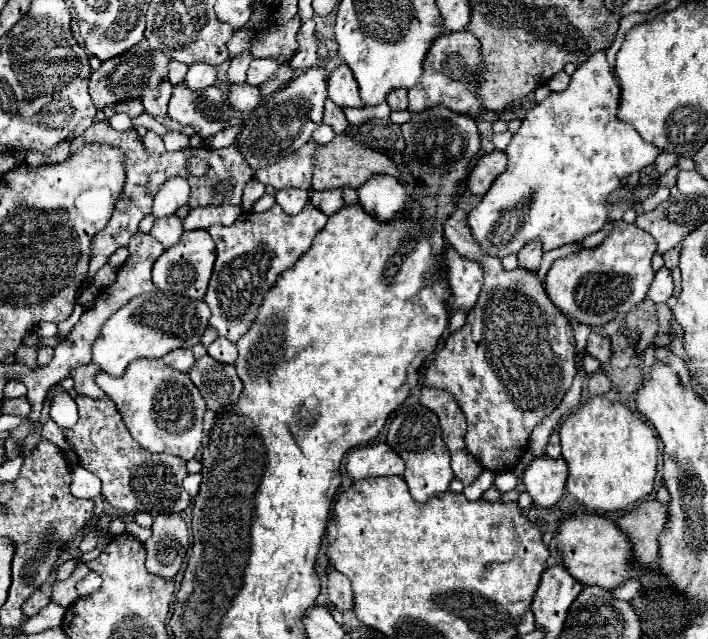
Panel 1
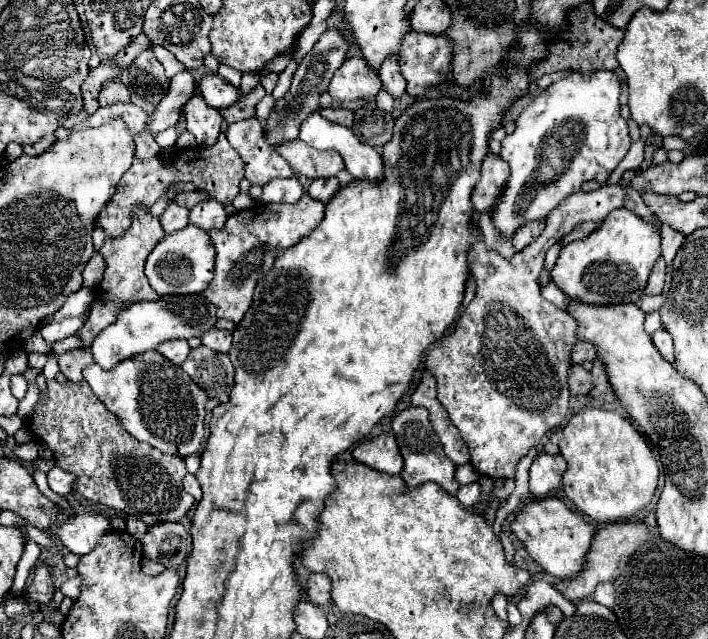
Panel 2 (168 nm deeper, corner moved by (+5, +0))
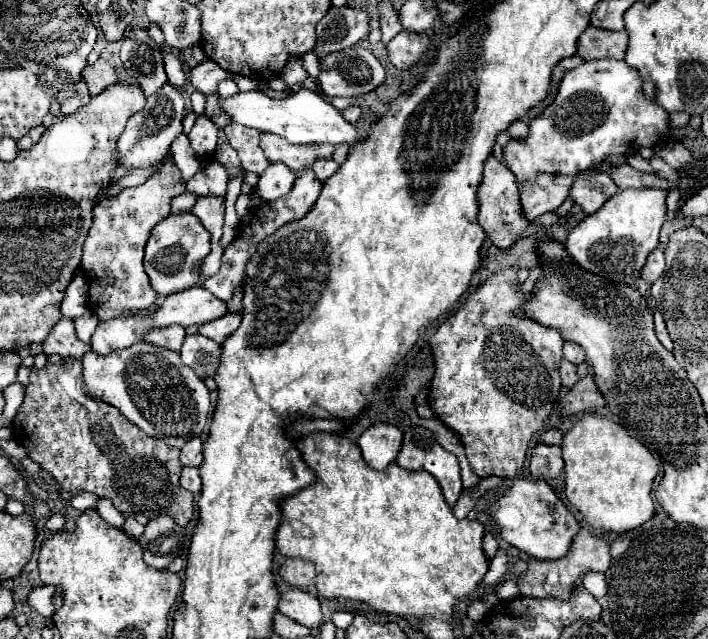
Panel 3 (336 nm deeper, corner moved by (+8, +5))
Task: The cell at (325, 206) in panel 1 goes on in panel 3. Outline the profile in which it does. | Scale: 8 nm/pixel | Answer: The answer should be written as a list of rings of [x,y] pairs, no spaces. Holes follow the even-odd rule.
[[[320,160],[312,164],[312,170],[320,182],[326,182],[328,176],[332,176],[338,170],[338,164],[334,160]]]

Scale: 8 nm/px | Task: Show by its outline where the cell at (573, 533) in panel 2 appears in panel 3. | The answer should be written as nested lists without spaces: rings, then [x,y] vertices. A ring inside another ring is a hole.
[[[514,480],[504,490],[504,496],[490,504],[490,516],[496,520],[500,536],[518,550],[530,554],[536,560],[558,560],[570,550],[570,542],[580,530],[578,520],[554,494],[544,480]]]

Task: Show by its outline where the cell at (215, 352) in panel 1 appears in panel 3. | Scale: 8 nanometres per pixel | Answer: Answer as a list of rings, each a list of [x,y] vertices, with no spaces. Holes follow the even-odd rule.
[[[228,312],[222,318],[200,326],[200,334],[206,336],[206,338],[210,338],[210,340],[214,340],[214,342],[218,342],[218,344],[222,344],[240,326],[240,320],[242,318],[238,314],[230,314]]]

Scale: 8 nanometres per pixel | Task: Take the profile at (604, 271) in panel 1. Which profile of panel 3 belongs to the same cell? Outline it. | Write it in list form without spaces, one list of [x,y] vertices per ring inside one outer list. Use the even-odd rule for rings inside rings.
[[[656,188],[622,190],[614,194],[596,214],[586,216],[566,238],[568,256],[592,274],[610,276],[610,282],[636,286],[646,258],[658,248],[658,234],[666,220],[666,194]]]

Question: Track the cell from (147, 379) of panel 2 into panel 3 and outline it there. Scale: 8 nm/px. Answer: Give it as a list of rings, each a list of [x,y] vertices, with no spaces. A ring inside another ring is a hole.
[[[140,342],[108,356],[88,352],[82,358],[82,366],[84,392],[118,408],[144,434],[176,448],[202,434],[210,412],[210,394],[194,370],[180,362],[180,354]]]

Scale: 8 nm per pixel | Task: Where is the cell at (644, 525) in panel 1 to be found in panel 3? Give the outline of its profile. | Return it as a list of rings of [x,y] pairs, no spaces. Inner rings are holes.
[[[582,528],[574,536],[572,548],[564,558],[550,560],[550,562],[540,562],[540,560],[532,558],[528,562],[528,570],[518,578],[518,590],[520,590],[520,596],[526,596],[526,598],[568,600],[568,598],[572,598],[576,586],[582,584],[584,574],[588,574],[588,572],[606,572],[610,564],[612,564],[612,556],[610,556],[610,546],[606,544],[606,540],[602,536],[592,534],[590,530]]]

